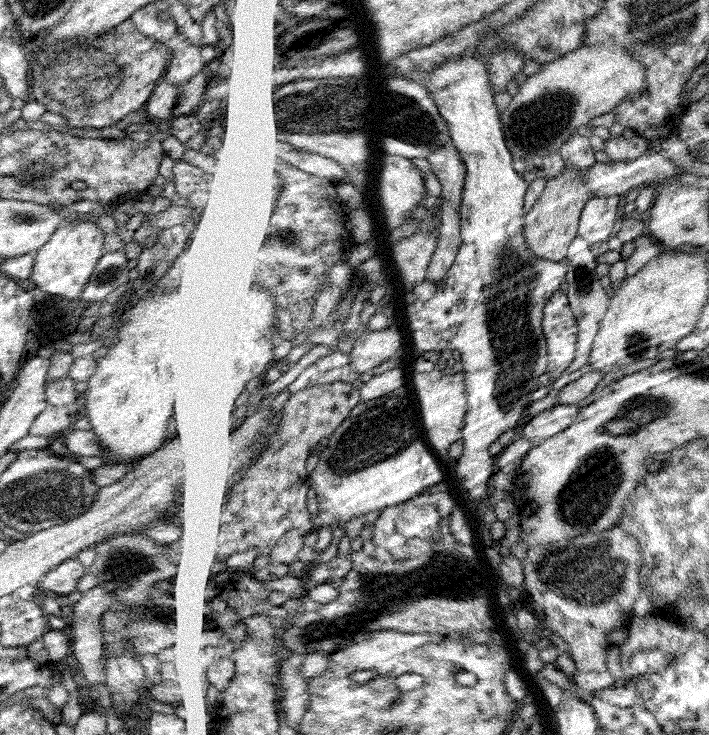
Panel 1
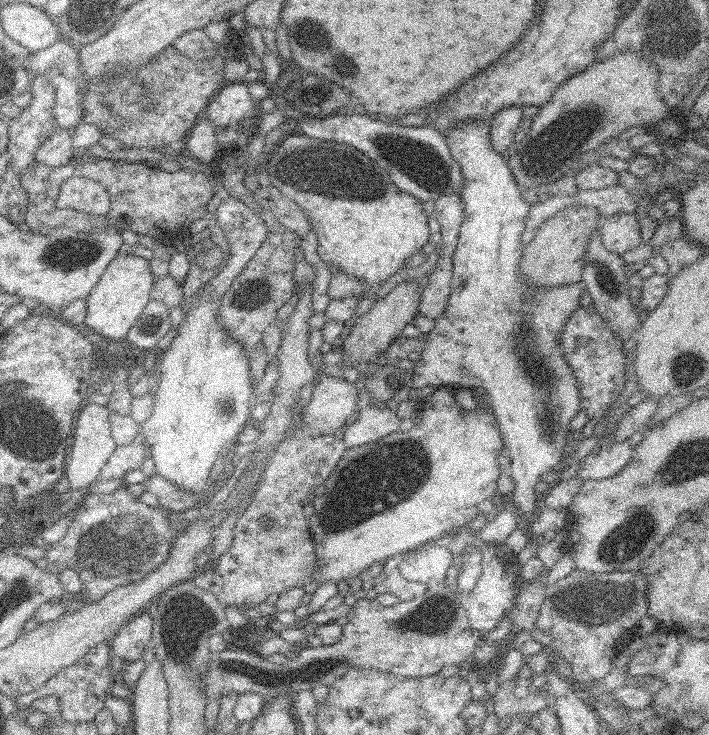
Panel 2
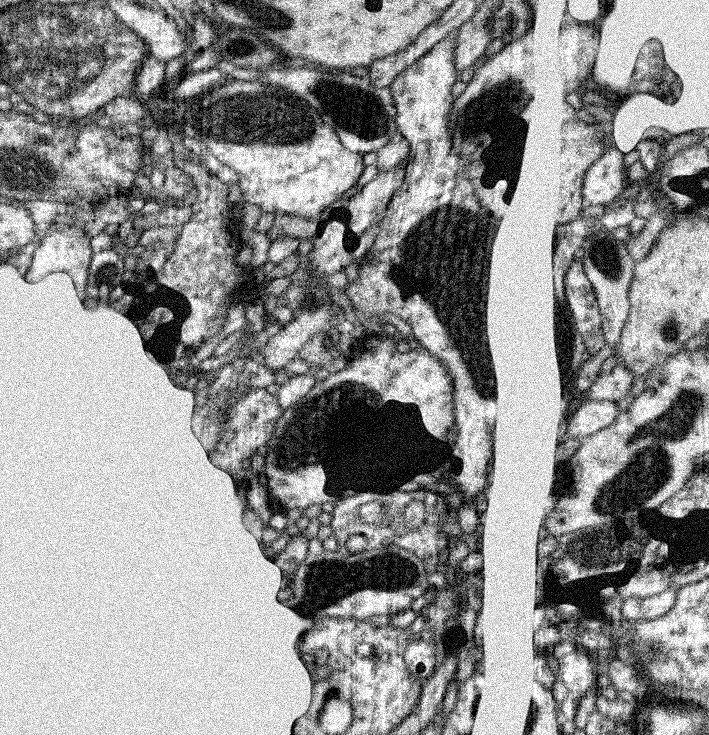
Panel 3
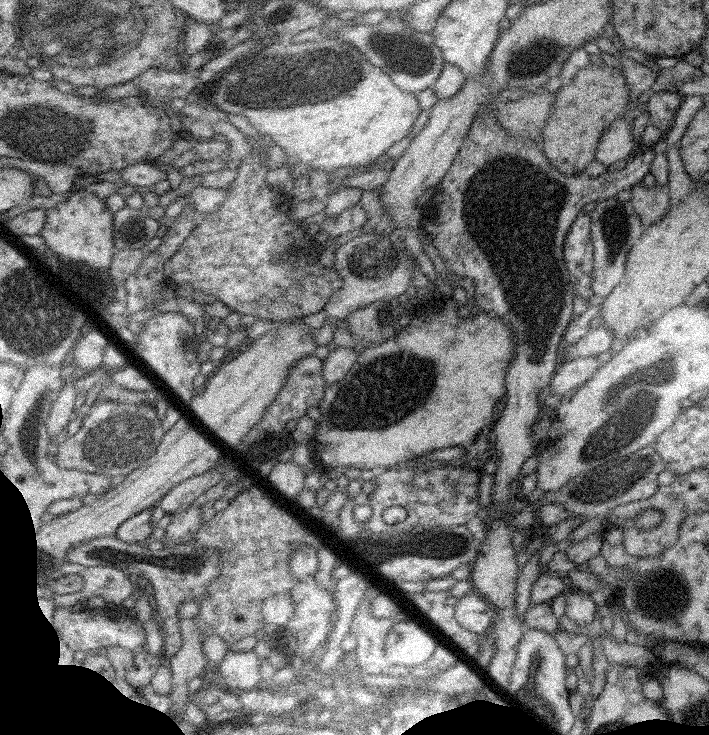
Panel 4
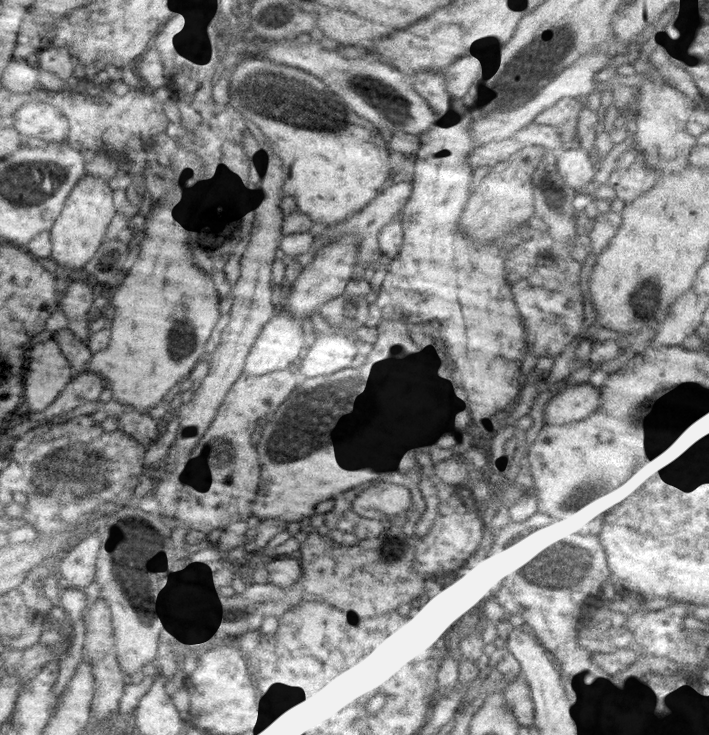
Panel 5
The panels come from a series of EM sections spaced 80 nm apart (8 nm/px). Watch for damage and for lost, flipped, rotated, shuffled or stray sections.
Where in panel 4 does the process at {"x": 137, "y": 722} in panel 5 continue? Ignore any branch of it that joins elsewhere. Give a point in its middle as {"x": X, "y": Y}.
{"x": 242, "y": 670}

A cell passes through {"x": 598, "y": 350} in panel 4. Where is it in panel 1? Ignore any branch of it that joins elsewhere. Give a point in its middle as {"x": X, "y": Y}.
{"x": 575, "y": 392}

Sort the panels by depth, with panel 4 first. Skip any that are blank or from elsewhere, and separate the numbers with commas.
4, 3, 1, 2, 5

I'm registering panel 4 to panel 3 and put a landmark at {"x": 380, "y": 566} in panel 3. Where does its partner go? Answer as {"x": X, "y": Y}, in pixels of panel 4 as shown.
{"x": 422, "y": 537}

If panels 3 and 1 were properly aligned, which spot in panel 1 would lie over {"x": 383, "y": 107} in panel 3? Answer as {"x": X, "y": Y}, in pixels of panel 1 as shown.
{"x": 414, "y": 108}

